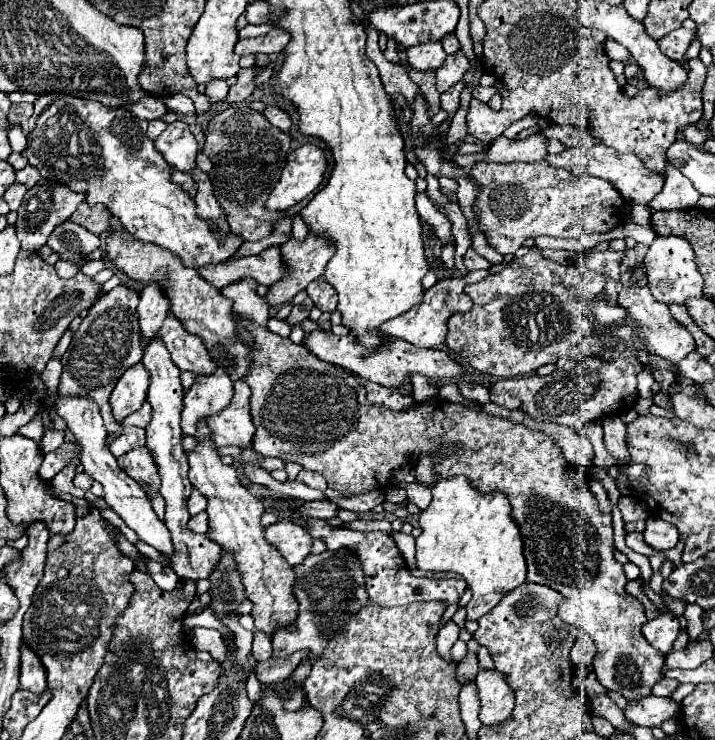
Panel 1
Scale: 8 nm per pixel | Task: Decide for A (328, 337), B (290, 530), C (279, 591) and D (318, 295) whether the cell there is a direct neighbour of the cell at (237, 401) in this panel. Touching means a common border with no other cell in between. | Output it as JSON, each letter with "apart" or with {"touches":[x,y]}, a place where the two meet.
{"A":"apart","B":"apart","C":{"touches":[211,434]},"D":"apart"}

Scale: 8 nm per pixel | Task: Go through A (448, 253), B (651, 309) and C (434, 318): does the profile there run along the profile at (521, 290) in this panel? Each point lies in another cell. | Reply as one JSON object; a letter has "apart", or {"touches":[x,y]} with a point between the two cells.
{"A":"apart","B":{"touches":[623,308]},"C":{"touches":[471,305]}}

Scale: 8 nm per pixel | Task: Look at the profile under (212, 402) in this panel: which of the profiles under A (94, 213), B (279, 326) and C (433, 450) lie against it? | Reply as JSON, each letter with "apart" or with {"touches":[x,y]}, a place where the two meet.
{"A":"apart","B":"apart","C":{"touches":[228,374]}}

